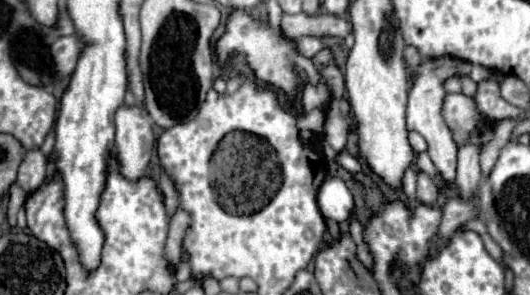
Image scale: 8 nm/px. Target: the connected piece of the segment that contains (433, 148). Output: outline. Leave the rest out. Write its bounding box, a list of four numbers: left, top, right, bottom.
[407,58,503,186]

